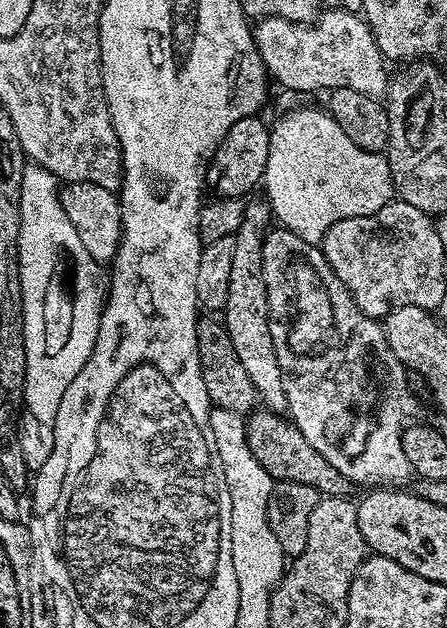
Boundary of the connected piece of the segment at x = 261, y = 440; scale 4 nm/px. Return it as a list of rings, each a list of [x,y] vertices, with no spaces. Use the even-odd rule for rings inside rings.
[[[265,407],[255,408],[246,417],[246,438],[260,467],[264,467],[264,471],[268,471],[268,475],[275,481],[304,483],[319,495],[327,497],[345,497],[351,492],[349,489],[352,489],[352,482],[340,475],[340,471],[336,471],[336,467],[332,467],[332,463],[328,463],[328,459],[324,459],[324,455],[320,455],[320,451],[316,451],[308,439],[304,439],[304,435],[300,435],[289,416],[274,413]]]

